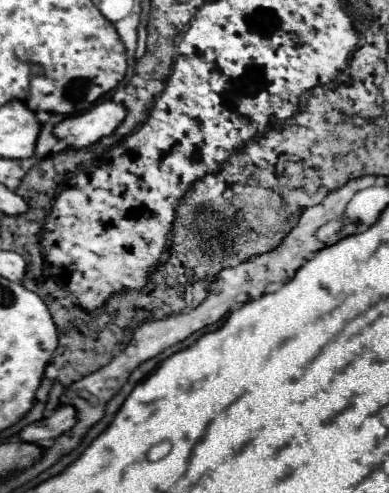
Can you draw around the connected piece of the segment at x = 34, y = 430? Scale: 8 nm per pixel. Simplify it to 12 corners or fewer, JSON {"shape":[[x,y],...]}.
{"shape":[[57,407],[53,415],[23,427],[25,443],[49,441],[75,425],[75,409]]}

